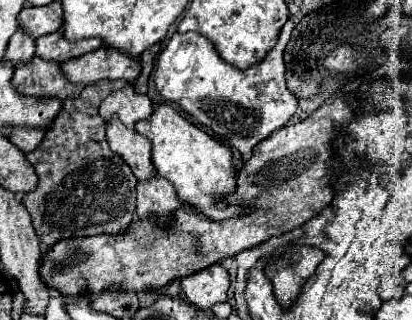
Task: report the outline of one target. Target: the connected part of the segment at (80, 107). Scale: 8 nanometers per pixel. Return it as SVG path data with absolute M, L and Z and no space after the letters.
M101 81L85 87L77 99L67 99L63 113L47 129L47 137L35 151L27 153L27 161L35 167L39 183L23 195L23 205L45 247L73 237L99 233L119 235L125 233L135 219L137 179L129 165L109 149L105 123L97 113L101 101L125 85L125 81Z

